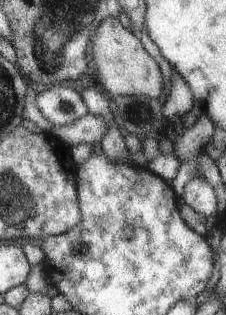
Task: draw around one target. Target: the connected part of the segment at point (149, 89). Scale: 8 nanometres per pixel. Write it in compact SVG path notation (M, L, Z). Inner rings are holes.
M105 17L91 35L88 44L97 72L97 84L109 94L145 96L157 99L163 91L163 75L159 65L143 49L138 35L129 30L116 17Z

